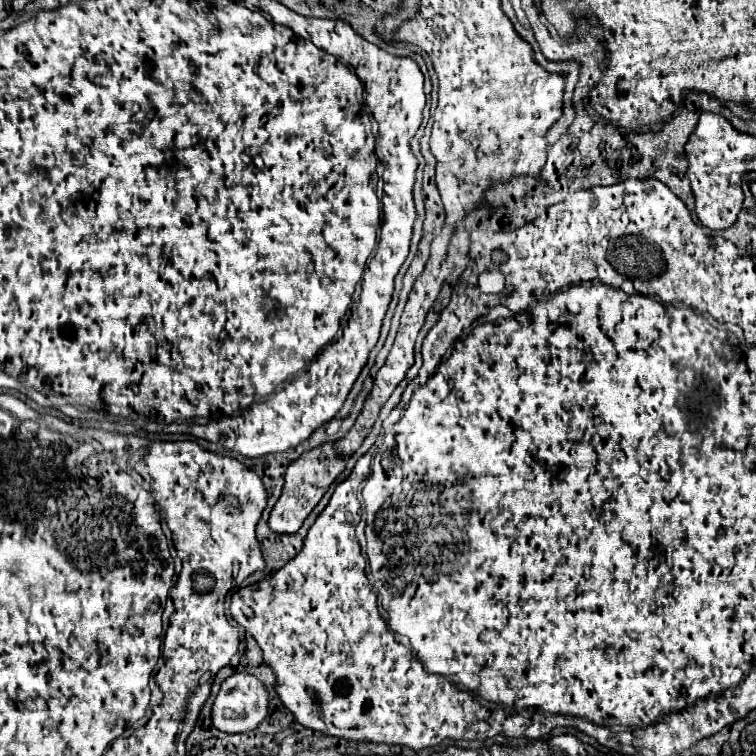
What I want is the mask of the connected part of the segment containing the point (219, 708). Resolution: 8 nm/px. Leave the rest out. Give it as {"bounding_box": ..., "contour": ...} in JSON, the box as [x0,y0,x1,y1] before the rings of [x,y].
{"bounding_box":[212,673,268,733],"contour":[[[234,673],[222,683],[216,695],[216,701],[212,707],[212,721],[224,733],[244,733],[244,731],[256,729],[256,725],[266,717],[266,713],[268,713],[266,687],[248,673]]]}

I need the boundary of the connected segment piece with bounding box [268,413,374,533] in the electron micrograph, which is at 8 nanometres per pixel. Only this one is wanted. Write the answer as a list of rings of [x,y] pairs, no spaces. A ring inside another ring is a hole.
[[[360,413],[358,421],[354,423],[354,427],[338,441],[334,443],[324,443],[308,453],[302,453],[300,459],[294,459],[290,465],[288,465],[288,471],[286,471],[286,483],[284,483],[284,489],[282,489],[282,495],[280,499],[276,501],[270,517],[268,517],[268,527],[274,531],[274,533],[296,533],[300,529],[300,525],[304,523],[304,519],[310,515],[310,511],[318,505],[318,501],[322,499],[322,495],[328,491],[328,485],[346,469],[346,461],[344,457],[350,457],[364,441],[366,433],[364,431],[364,423],[374,423],[374,419],[370,417],[364,417]]]

